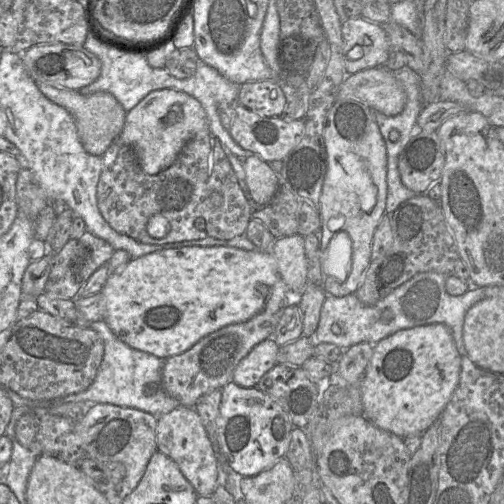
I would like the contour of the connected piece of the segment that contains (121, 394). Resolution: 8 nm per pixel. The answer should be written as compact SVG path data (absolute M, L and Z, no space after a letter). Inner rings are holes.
M104 320L91 322L90 327L99 333L104 343L104 356L98 369L97 375L93 383L86 390L67 395L65 397L59 397L58 406L73 402L108 403L122 407L137 408L139 410L151 413L156 417L166 414L179 406L183 406L179 403L178 400L171 397L160 385L162 368L164 364L163 359L148 352L130 347L111 330L111 328ZM148 383L158 384L156 393L151 396L145 395L144 392L145 386Z

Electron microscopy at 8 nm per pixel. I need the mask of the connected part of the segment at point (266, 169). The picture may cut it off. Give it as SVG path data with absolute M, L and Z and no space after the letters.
M251 154L244 161L245 181L259 207L267 205L279 189L278 174L260 156Z

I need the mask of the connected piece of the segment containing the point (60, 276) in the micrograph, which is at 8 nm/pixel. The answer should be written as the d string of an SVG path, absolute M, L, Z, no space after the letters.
M88 230L78 238L70 238L60 250L54 253L45 292L56 298L71 299L87 282L93 272L109 261L114 251L115 249L109 242Z

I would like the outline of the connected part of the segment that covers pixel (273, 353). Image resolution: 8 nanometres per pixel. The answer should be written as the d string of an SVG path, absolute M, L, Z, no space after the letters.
M268 338L257 345L238 363L232 381L245 388L255 387L262 376L277 364L279 345Z

